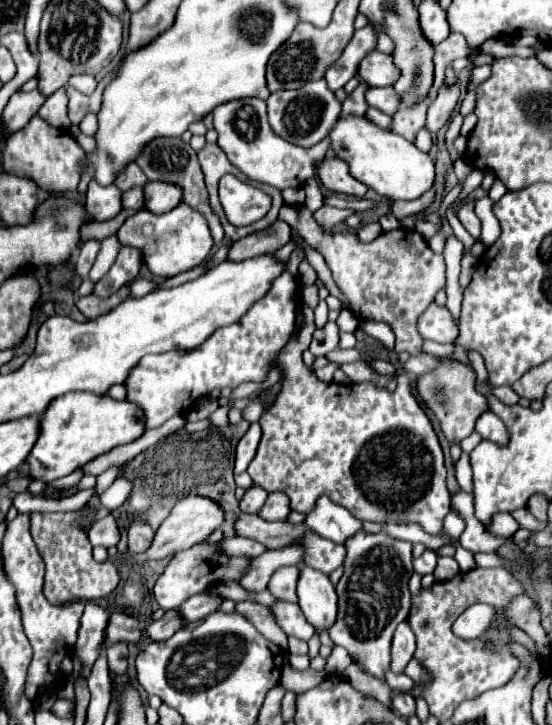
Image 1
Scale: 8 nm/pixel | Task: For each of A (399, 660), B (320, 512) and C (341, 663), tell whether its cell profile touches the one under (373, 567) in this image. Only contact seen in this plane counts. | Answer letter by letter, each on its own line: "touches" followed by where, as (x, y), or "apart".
A: touches (391, 641)
B: touches (353, 536)
C: touches (346, 649)

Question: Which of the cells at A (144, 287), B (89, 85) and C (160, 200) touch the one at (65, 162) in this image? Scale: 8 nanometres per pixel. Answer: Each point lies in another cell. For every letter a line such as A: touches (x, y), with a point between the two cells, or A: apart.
A: apart
B: apart
C: apart

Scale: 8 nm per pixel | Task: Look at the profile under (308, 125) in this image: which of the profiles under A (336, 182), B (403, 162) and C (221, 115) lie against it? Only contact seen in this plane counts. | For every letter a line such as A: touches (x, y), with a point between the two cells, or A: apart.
A: apart
B: touches (333, 126)
C: touches (284, 138)

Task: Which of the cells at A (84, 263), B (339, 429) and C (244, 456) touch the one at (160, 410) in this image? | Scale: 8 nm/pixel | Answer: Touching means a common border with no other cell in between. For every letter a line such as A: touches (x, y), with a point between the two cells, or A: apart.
A: apart
B: touches (288, 336)
C: apart

